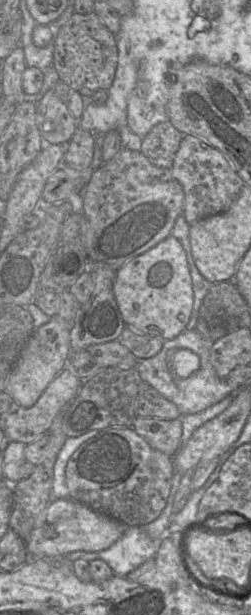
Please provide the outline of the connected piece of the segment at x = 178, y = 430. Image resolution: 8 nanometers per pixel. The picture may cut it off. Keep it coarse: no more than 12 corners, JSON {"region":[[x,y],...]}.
{"region":[[135,417],[132,428],[172,459],[181,448],[180,419]]}

